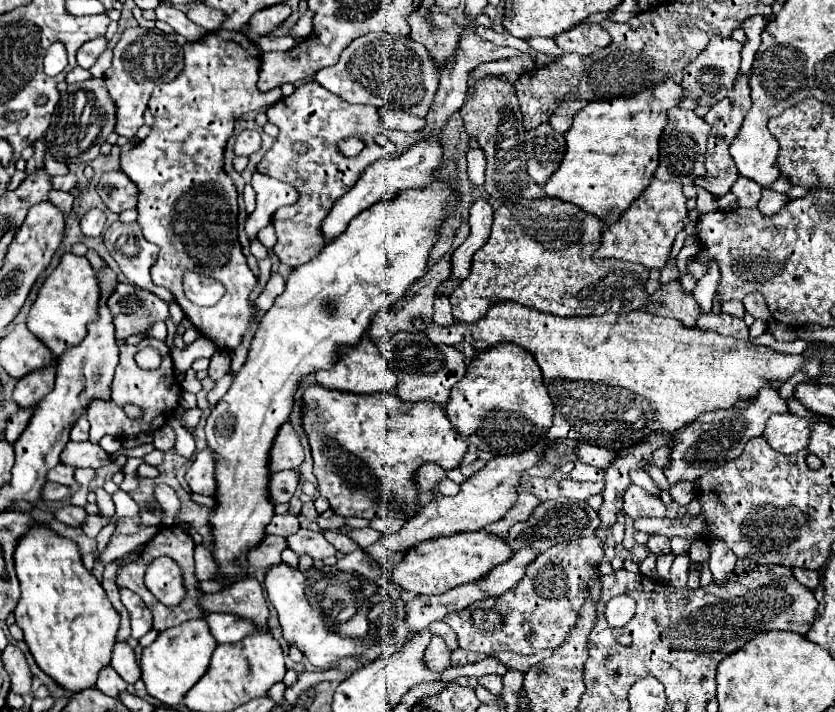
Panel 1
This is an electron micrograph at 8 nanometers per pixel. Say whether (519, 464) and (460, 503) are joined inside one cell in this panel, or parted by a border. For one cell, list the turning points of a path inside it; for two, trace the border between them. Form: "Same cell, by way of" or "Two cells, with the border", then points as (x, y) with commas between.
Same cell, by way of (489, 479)

